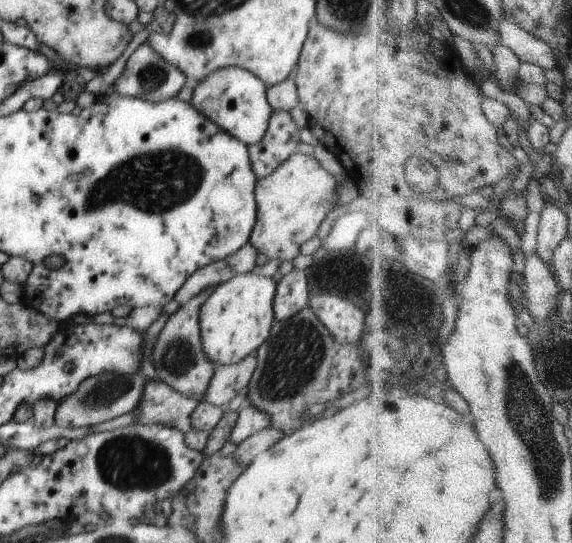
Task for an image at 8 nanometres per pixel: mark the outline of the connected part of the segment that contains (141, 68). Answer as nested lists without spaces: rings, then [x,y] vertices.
[[[144,42],[129,56],[123,73],[115,80],[113,88],[121,96],[143,98],[143,100],[149,100],[149,102],[163,102],[163,100],[177,97],[177,94],[185,85],[187,85],[185,74],[177,66],[165,62],[165,58],[155,54],[151,50],[151,46]]]

